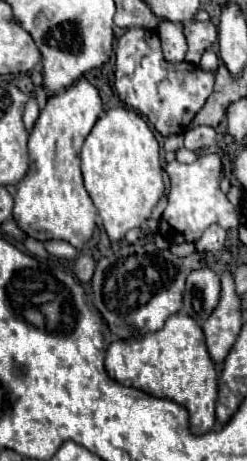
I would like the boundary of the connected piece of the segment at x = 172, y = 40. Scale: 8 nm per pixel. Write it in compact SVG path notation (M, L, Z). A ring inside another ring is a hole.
M163 20L157 28L157 34L163 44L163 54L167 62L183 62L187 52L187 40L183 36L183 28L179 24Z

